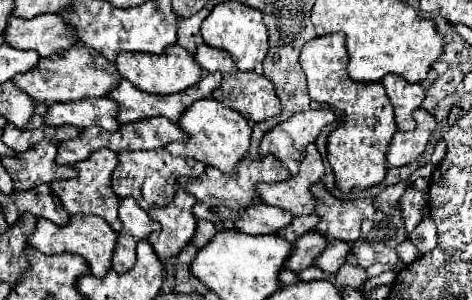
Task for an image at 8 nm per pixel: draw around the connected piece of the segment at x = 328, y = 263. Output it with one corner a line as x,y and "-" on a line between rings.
328,241
324,253
316,259
316,267
328,271
328,273
336,273
336,269
340,269
346,263
346,257
352,253
352,245
346,241

